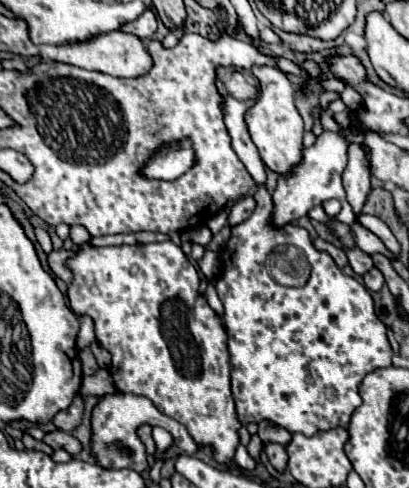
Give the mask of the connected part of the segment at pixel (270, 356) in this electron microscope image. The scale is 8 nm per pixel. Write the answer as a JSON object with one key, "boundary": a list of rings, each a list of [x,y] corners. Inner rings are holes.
{"boundary":[[[230,68],[216,70],[218,92],[224,100],[222,102],[224,124],[230,132],[234,152],[242,160],[242,164],[246,166],[256,184],[254,190],[256,208],[246,222],[232,228],[232,236],[220,254],[222,272],[216,278],[216,292],[224,304],[224,326],[228,332],[228,352],[232,364],[232,394],[236,402],[236,412],[242,424],[250,424],[250,422],[258,424],[262,420],[270,420],[286,428],[288,432],[314,436],[320,430],[330,430],[348,424],[352,412],[362,404],[362,398],[358,394],[358,386],[362,378],[376,368],[390,366],[392,348],[386,336],[386,326],[376,316],[374,300],[368,294],[368,290],[362,284],[358,284],[352,276],[344,276],[342,270],[334,264],[334,260],[326,252],[318,252],[312,246],[312,240],[308,238],[308,232],[304,228],[288,224],[286,228],[278,230],[270,224],[272,196],[265,184],[267,177],[265,166],[244,122],[244,116],[254,106],[254,100],[246,100],[246,102],[234,100],[220,86],[228,74]],[[280,244],[302,244],[302,252],[306,254],[306,260],[312,268],[310,278],[304,286],[290,288],[272,280],[266,268],[266,260],[270,252]]]}

